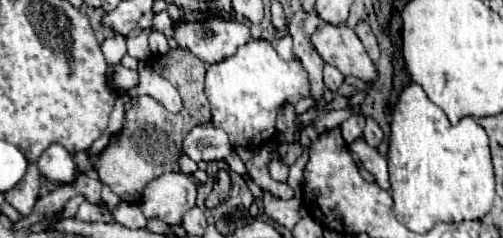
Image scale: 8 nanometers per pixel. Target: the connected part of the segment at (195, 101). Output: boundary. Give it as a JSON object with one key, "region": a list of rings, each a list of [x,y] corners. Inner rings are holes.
{"region":[[[170,49],[166,55],[160,55],[158,61],[154,61],[154,67],[158,73],[162,73],[164,79],[168,79],[178,91],[184,101],[184,109],[178,115],[172,115],[164,109],[162,103],[158,103],[150,95],[140,95],[128,101],[132,107],[126,115],[126,121],[122,129],[118,131],[118,137],[114,137],[104,151],[96,159],[96,173],[104,185],[108,185],[122,201],[128,203],[140,203],[144,187],[160,177],[166,171],[178,171],[178,157],[182,155],[182,141],[184,137],[202,123],[210,121],[210,103],[204,95],[204,63],[194,57],[190,51]]]}

